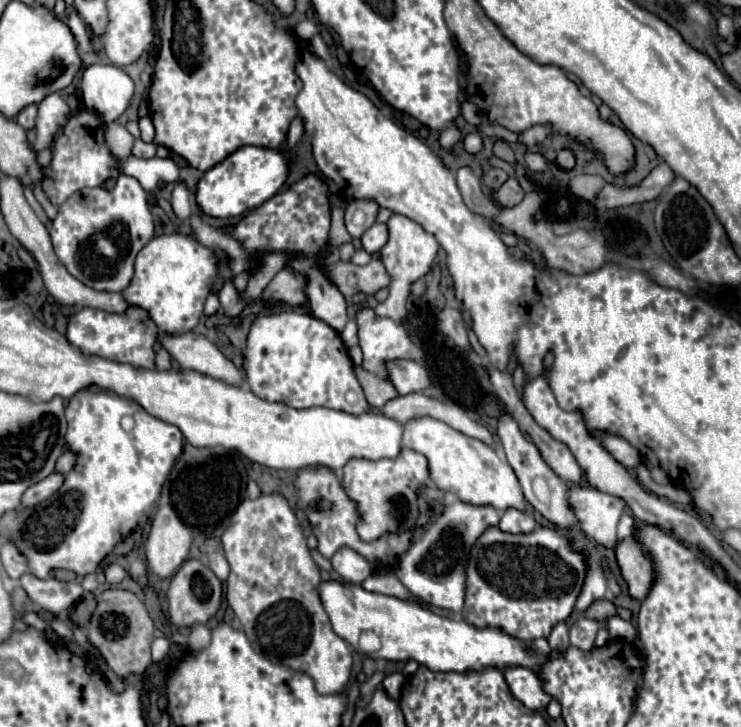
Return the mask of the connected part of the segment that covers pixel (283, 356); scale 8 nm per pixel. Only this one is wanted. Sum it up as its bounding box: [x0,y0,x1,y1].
[244,311,370,415]

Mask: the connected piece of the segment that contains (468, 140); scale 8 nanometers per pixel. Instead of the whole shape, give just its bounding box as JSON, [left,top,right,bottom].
[462,133,484,155]

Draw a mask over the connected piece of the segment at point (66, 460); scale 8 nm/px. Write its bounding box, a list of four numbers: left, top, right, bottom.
[56,451,76,473]

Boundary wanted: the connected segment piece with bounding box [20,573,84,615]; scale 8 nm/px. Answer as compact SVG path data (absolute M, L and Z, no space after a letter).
M26 573L20 579L20 585L24 587L24 591L28 593L28 597L40 605L44 611L48 613L64 613L68 611L76 601L82 599L84 589L78 583L62 583L58 579L36 579L30 573Z

